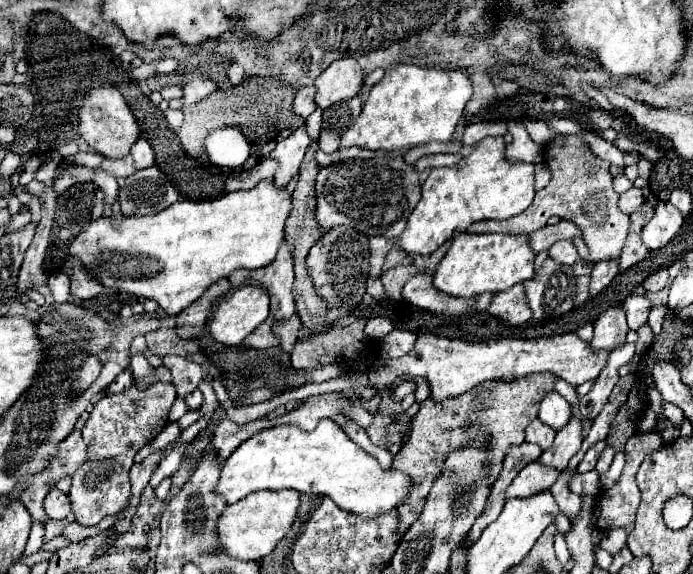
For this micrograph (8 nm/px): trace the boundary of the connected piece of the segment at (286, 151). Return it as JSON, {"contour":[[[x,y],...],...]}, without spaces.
{"contour":[[[298,126],[290,132],[290,136],[286,140],[280,140],[276,144],[276,148],[272,150],[270,158],[278,160],[278,172],[276,172],[276,188],[286,188],[286,184],[298,176],[298,168],[300,162],[310,146],[310,136],[306,132],[306,126]]]}

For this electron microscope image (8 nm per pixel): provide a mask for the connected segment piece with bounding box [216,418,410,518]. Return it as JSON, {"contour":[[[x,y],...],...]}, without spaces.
{"contour":[[[324,418],[312,432],[294,424],[282,424],[250,436],[228,456],[228,460],[224,460],[216,492],[232,504],[256,490],[290,488],[302,494],[328,496],[342,510],[372,518],[380,512],[394,510],[406,498],[408,486],[410,480],[406,474],[384,472],[380,464],[354,444],[334,420]]]}

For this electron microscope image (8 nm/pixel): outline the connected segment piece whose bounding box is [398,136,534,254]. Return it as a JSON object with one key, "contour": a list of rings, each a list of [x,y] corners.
{"contour":[[[486,136],[478,142],[476,150],[464,158],[456,168],[434,168],[422,186],[422,196],[418,206],[412,210],[406,230],[398,238],[398,248],[406,254],[430,254],[440,244],[452,238],[454,232],[466,230],[470,224],[480,220],[508,220],[524,212],[534,198],[534,166],[524,162],[508,162],[504,158],[504,138]]]}

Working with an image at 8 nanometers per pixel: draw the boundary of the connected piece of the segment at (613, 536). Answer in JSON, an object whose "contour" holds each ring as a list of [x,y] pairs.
{"contour":[[[616,528],[608,534],[608,540],[602,540],[600,546],[604,550],[608,550],[610,554],[616,554],[618,550],[622,550],[626,546],[626,530],[624,528]]]}

